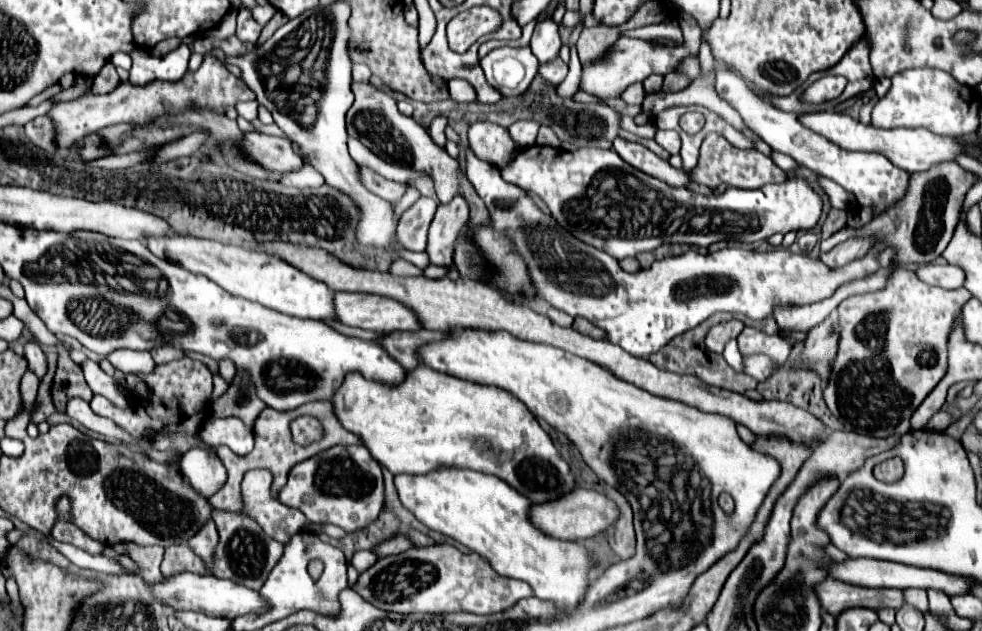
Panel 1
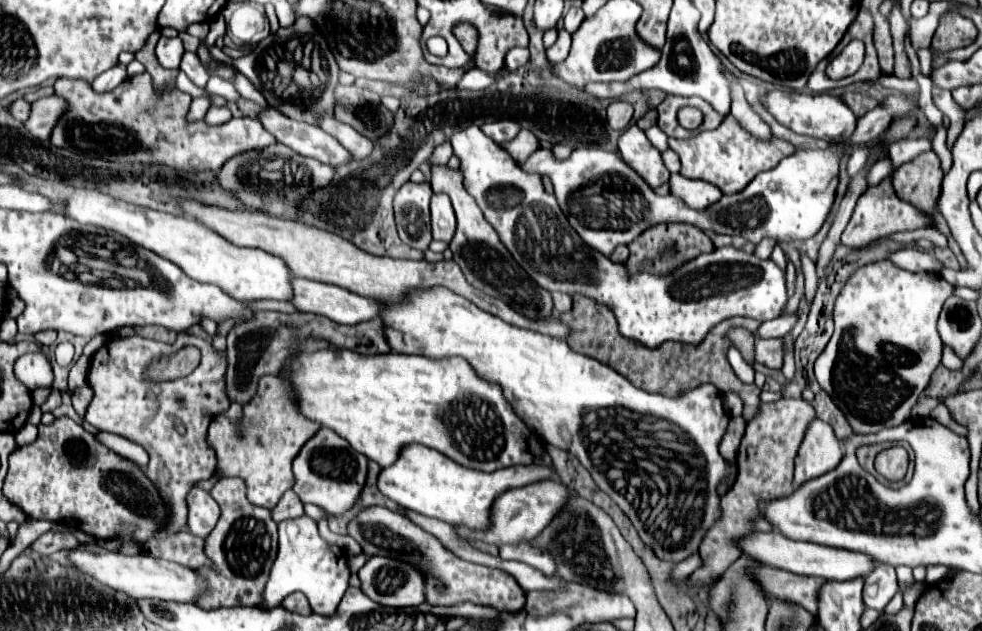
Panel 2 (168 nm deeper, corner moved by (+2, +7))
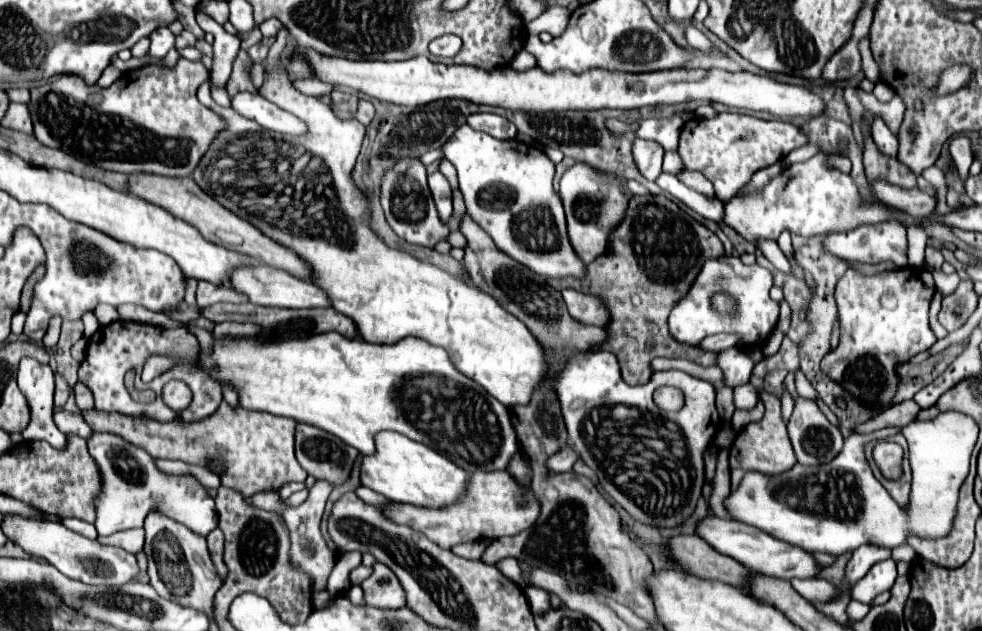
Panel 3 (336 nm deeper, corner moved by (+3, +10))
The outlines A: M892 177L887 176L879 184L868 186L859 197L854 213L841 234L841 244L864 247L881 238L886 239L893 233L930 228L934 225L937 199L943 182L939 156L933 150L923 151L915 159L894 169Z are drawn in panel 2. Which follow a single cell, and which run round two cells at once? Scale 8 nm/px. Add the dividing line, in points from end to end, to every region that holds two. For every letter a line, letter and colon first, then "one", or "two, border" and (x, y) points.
A: two, border (892, 178), (891, 183), (896, 193), (904, 200), (920, 207), (933, 222)

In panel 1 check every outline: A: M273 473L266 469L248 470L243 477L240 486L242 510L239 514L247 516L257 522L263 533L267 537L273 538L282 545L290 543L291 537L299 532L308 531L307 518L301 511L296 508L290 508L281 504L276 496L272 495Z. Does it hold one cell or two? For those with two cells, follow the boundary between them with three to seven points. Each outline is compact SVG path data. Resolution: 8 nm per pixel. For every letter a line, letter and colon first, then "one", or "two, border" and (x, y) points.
A: one

